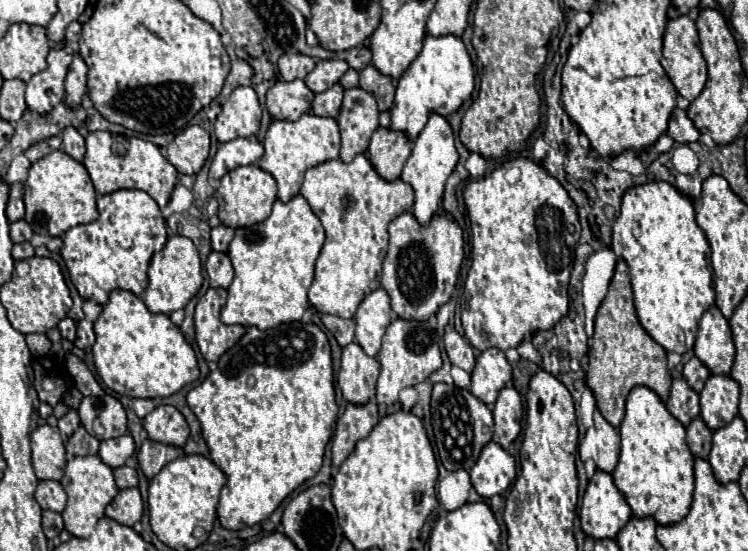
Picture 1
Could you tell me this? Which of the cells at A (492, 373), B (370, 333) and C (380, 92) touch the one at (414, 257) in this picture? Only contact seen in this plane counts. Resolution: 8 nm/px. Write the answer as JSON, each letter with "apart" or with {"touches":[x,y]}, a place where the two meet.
{"A":"apart","B":{"touches":[389,299]},"C":"apart"}

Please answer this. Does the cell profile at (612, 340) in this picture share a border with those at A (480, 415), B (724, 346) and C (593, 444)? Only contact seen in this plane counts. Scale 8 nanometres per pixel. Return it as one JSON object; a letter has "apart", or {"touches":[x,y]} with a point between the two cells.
{"A":"apart","B":"apart","C":{"touches":[606,420]}}

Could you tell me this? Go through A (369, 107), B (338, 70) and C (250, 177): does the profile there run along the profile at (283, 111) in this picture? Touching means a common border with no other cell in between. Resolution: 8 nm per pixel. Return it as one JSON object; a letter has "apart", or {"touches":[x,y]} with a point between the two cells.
{"A":"apart","B":{"touches":[308,87]},"C":"apart"}

